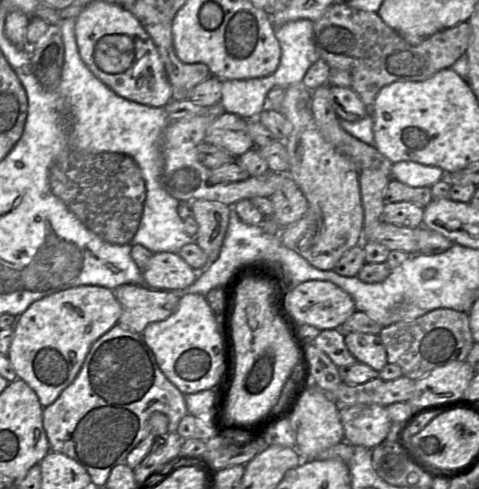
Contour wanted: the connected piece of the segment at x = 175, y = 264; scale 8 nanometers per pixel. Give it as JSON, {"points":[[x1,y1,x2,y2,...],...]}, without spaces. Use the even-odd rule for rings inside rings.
{"points":[[154,253,142,270,145,286,158,290,183,290,193,284,198,271,178,253]]}

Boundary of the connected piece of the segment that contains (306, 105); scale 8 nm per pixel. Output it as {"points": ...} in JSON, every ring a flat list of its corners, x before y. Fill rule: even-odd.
{"points":[[302,83,285,89,280,112,291,122,293,130,285,141,289,156,289,175,296,182,308,201,308,210,299,220,282,227,281,243,295,251,309,264,320,270,334,270,340,258,352,247,362,245,364,208,360,193,360,169,355,162,334,149,321,135,311,108,312,92]]}

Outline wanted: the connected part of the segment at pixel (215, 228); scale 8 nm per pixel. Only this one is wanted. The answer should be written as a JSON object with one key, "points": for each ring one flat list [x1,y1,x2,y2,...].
{"points":[[199,199,192,202,192,207,192,216,198,223,195,243,208,258,206,265,202,268,205,269,218,258,233,206,218,201]]}

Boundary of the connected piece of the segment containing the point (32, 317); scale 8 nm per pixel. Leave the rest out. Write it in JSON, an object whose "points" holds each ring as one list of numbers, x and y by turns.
{"points":[[81,285,45,296,17,317,7,356,17,377,35,391,43,408,74,381,92,344,118,324,121,314,114,290]]}

